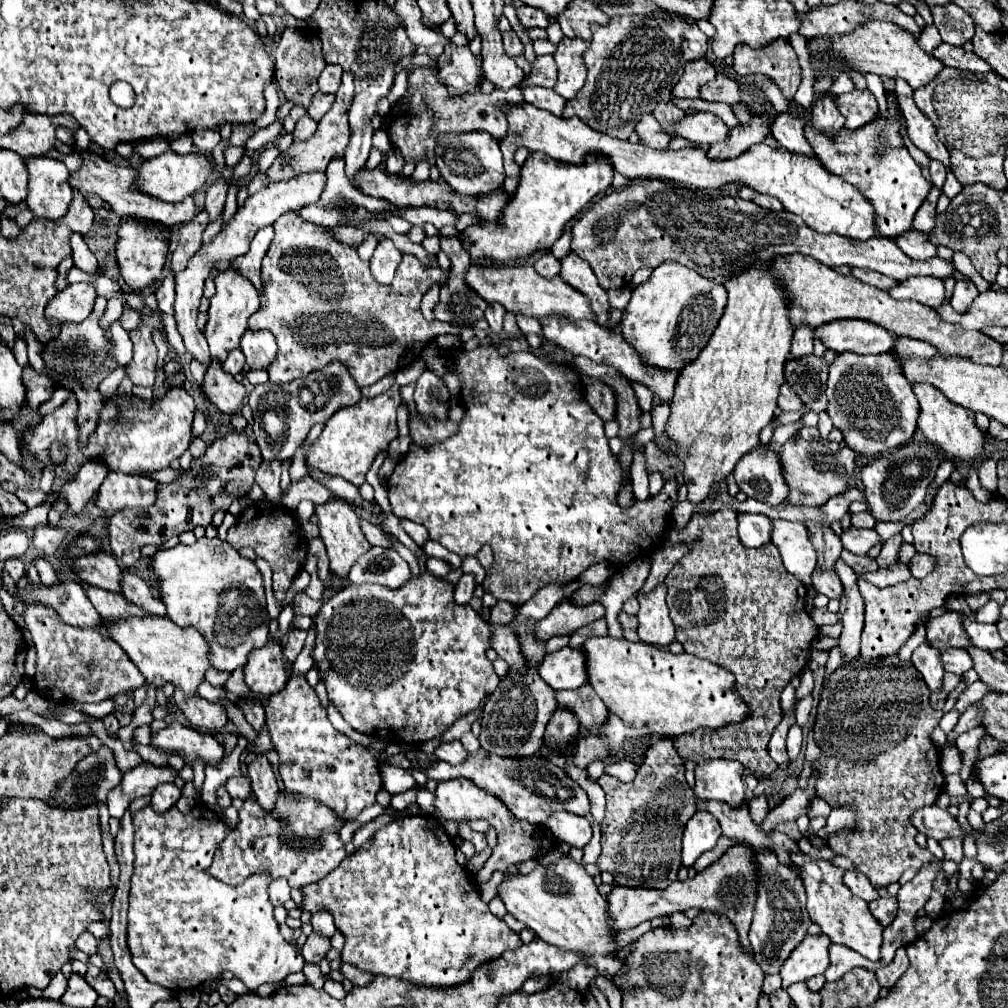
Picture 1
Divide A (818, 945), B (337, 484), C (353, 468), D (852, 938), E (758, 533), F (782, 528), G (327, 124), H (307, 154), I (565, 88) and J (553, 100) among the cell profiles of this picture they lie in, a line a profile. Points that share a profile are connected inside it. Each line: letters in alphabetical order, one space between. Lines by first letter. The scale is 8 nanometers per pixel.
A
B
C
D
E
F
G H
I
J

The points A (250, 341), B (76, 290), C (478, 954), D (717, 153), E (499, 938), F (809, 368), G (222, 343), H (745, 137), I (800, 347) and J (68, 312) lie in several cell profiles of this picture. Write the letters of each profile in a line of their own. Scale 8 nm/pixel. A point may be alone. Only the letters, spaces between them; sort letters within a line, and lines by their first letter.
A
B J
C E
D H
F
G
I

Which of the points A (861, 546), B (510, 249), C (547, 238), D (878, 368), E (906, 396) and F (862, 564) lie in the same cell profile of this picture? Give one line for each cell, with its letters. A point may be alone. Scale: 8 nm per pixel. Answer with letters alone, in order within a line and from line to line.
A
B C
D E
F

